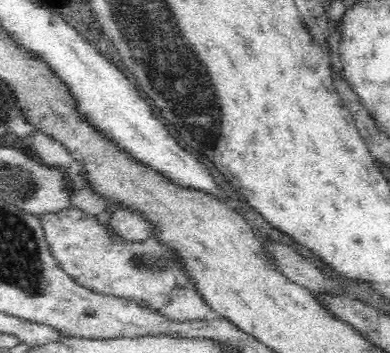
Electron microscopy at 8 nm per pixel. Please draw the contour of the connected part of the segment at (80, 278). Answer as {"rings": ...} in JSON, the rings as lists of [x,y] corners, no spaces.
{"rings":[[[74,205],[58,212],[38,216],[45,239],[59,267],[78,284],[104,296],[133,300],[142,308],[159,311],[170,302],[172,290],[178,286],[196,291],[194,281],[186,273],[182,258],[154,235],[132,243],[118,239],[107,224],[100,224]]]}

